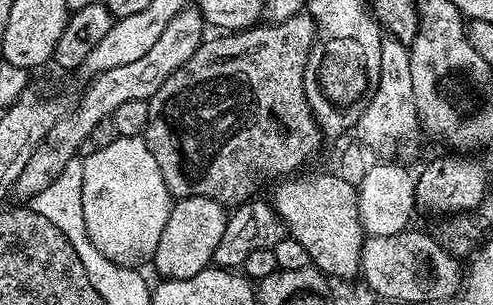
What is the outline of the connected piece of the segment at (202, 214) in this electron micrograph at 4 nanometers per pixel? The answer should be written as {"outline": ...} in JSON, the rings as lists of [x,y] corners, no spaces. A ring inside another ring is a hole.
{"outline":[[[205,196],[178,199],[171,207],[169,220],[165,220],[165,232],[161,232],[161,240],[157,240],[153,255],[158,277],[189,280],[197,276],[197,272],[208,269],[212,265],[217,243],[225,233],[228,217],[228,211],[217,200],[209,200]]]}

